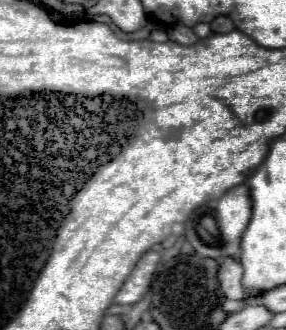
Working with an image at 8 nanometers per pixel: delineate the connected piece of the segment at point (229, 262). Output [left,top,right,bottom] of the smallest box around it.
[217,258,245,300]

